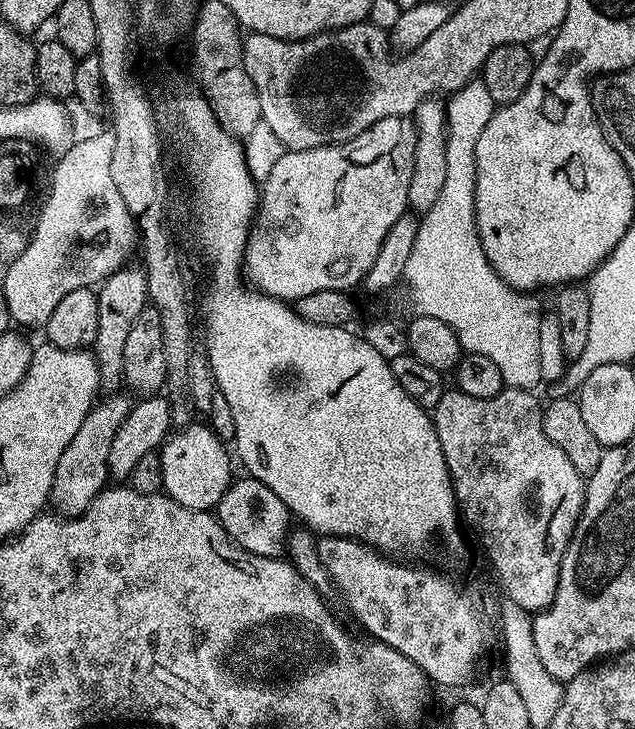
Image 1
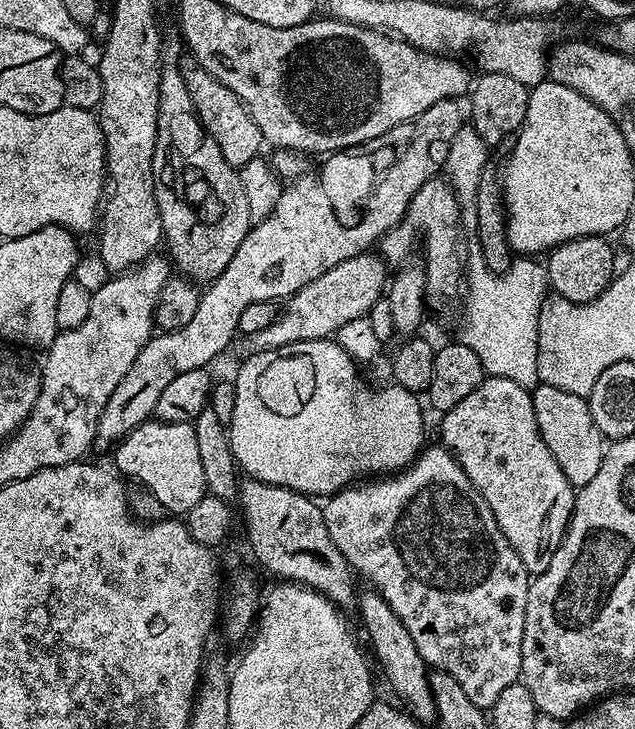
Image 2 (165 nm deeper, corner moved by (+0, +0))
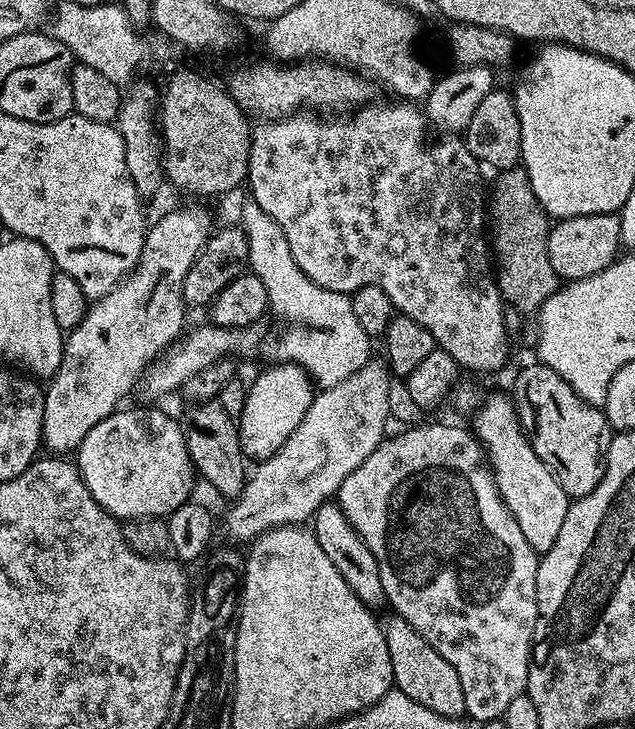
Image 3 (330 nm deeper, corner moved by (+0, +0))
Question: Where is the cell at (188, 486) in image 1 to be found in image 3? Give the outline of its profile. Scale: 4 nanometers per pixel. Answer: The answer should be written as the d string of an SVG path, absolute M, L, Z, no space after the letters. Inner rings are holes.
M128 408L112 412L86 438L74 453L74 463L80 470L80 477L86 482L94 502L102 506L111 516L123 522L139 516L171 516L178 506L189 503L192 492L194 469L186 446L181 421L167 416L160 408Z

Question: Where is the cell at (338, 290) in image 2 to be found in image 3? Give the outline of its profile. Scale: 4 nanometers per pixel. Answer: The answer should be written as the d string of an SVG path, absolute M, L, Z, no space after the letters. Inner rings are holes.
M205 322L201 328L189 331L179 342L172 345L163 354L148 365L143 377L144 392L148 396L168 396L172 391L183 389L186 378L214 366L214 362L236 356L256 356L264 344L263 323L257 322L245 328L219 328L216 324Z

